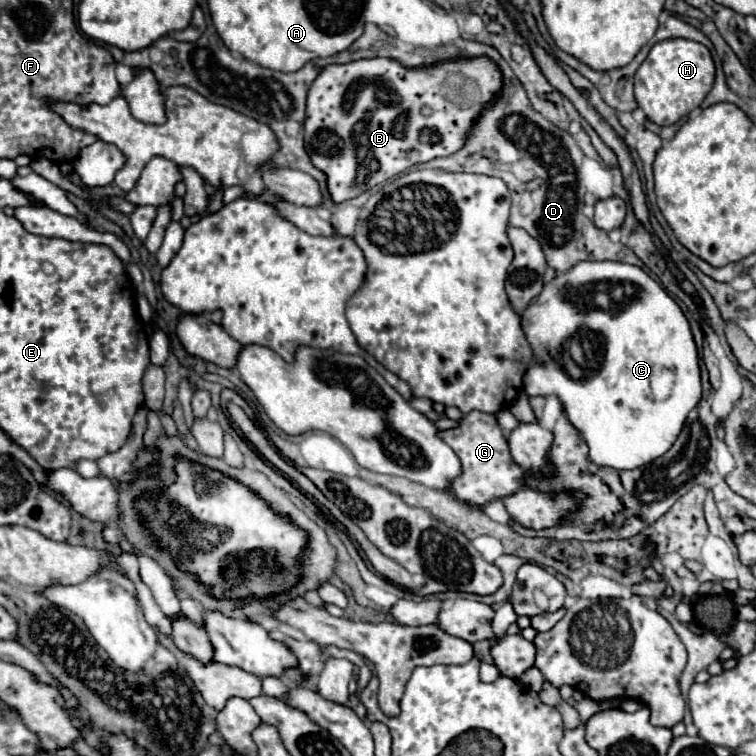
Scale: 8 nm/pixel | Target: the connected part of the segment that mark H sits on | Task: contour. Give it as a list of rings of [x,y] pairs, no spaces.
[[[665,39],[655,43],[647,59],[635,73],[635,99],[645,111],[647,119],[657,125],[673,125],[689,111],[697,109],[711,91],[715,79],[715,65],[705,45],[689,39]]]

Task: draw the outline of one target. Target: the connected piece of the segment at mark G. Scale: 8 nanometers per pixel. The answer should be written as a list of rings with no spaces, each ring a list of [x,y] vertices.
[[[471,411],[459,419],[457,427],[439,431],[439,435],[461,459],[463,471],[461,471],[461,475],[457,475],[457,479],[453,479],[451,493],[463,503],[483,507],[489,501],[499,499],[499,501],[503,501],[503,505],[513,521],[517,521],[525,529],[535,529],[535,531],[553,527],[553,523],[561,523],[561,519],[565,519],[565,515],[577,511],[577,507],[581,505],[581,497],[577,497],[577,495],[565,495],[565,491],[561,491],[561,495],[549,495],[549,493],[531,489],[525,483],[525,479],[523,479],[525,473],[509,455],[507,439],[505,439],[503,431],[499,429],[495,415]]]

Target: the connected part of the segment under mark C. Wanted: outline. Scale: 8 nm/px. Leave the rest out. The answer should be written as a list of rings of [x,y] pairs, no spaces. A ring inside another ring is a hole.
[[[581,261],[573,265],[567,273],[555,275],[555,279],[527,305],[521,313],[521,329],[533,351],[533,363],[523,377],[523,391],[529,397],[555,395],[561,401],[569,423],[587,441],[589,459],[599,467],[635,469],[665,455],[675,443],[689,411],[701,399],[699,355],[689,323],[681,307],[641,267],[615,261]],[[599,279],[619,279],[625,297],[619,297],[609,311],[593,307],[583,315],[585,305],[581,289]],[[581,327],[587,327],[589,331],[587,355],[563,357],[563,343]]]

